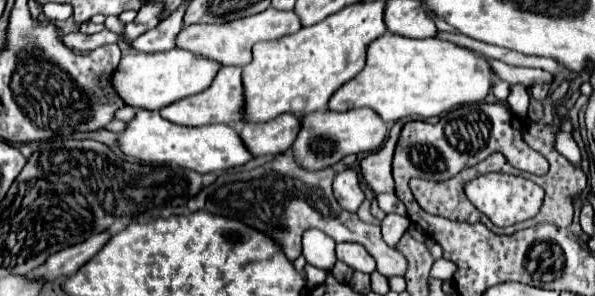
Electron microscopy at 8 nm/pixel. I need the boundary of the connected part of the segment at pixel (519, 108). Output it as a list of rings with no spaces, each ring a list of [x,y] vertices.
[[[513,84],[509,98],[507,98],[509,108],[519,116],[525,118],[527,116],[527,106],[529,106],[529,90],[523,84]]]

